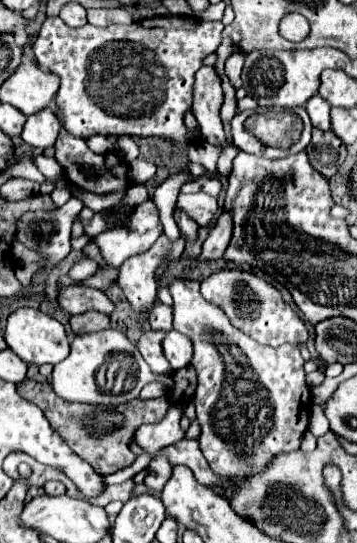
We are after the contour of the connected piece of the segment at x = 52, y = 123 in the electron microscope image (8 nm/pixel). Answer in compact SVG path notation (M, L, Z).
M46 107L46 109L28 117L20 137L32 147L46 149L46 147L54 145L58 133L60 133L60 121L54 115L54 111L50 107Z

